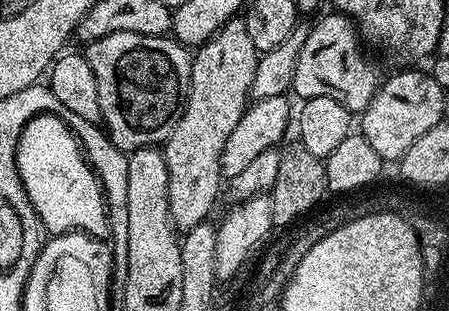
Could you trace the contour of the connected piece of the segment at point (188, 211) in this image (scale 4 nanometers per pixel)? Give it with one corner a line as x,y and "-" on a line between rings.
240,16
231,18
214,37
202,43
192,54
191,86
188,89
186,108
174,132
162,146
167,175
170,176
168,199
170,200
171,218
173,225
179,231
189,230
209,219
208,214
216,202
219,190
220,193
222,190
221,154
228,136
232,134
234,126
240,122
240,118
248,107
254,72
258,68
260,56
261,51
254,48
254,44
250,41
250,32
246,32
246,24

